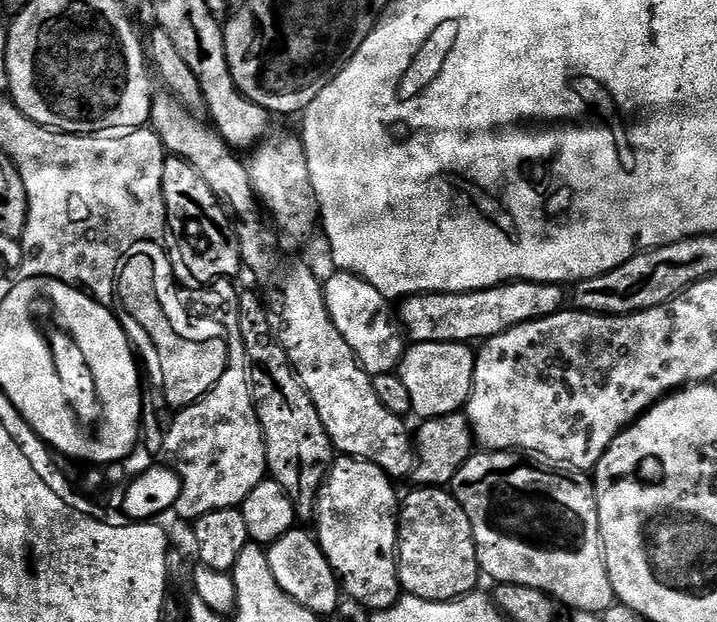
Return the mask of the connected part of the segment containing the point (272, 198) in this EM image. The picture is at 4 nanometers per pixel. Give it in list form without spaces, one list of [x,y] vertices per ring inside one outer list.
[[[275,132],[261,140],[251,153],[252,160],[247,161],[248,173],[263,211],[270,217],[278,233],[279,243],[288,248],[296,248],[315,228],[317,231],[318,221],[312,216],[316,191],[310,182],[303,139],[297,133],[295,136],[292,132]]]

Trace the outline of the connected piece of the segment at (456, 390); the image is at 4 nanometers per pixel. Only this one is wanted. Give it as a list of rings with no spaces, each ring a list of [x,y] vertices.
[[[446,342],[413,343],[405,347],[398,375],[406,385],[406,391],[410,393],[412,412],[420,415],[420,418],[431,418],[449,416],[467,405],[468,395],[472,393],[475,369],[476,352],[469,345]]]

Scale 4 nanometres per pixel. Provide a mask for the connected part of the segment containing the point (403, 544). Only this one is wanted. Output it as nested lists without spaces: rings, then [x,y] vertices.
[[[443,487],[415,489],[408,497],[403,497],[398,508],[398,567],[400,570],[400,586],[407,595],[417,596],[423,600],[443,602],[458,600],[477,591],[476,583],[482,580],[474,534],[470,526],[470,518],[464,507],[456,501],[451,491]]]

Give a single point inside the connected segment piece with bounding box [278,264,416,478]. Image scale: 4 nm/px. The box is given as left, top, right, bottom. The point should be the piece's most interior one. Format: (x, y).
(342, 392)

